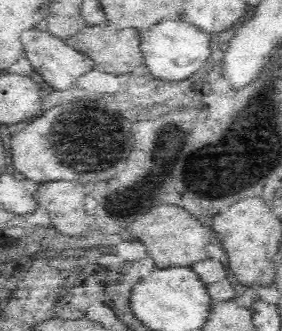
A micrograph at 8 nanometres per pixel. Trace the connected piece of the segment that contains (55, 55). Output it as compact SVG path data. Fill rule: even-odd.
M26 30L22 44L34 70L55 90L72 88L80 76L94 69L92 58L48 32Z

